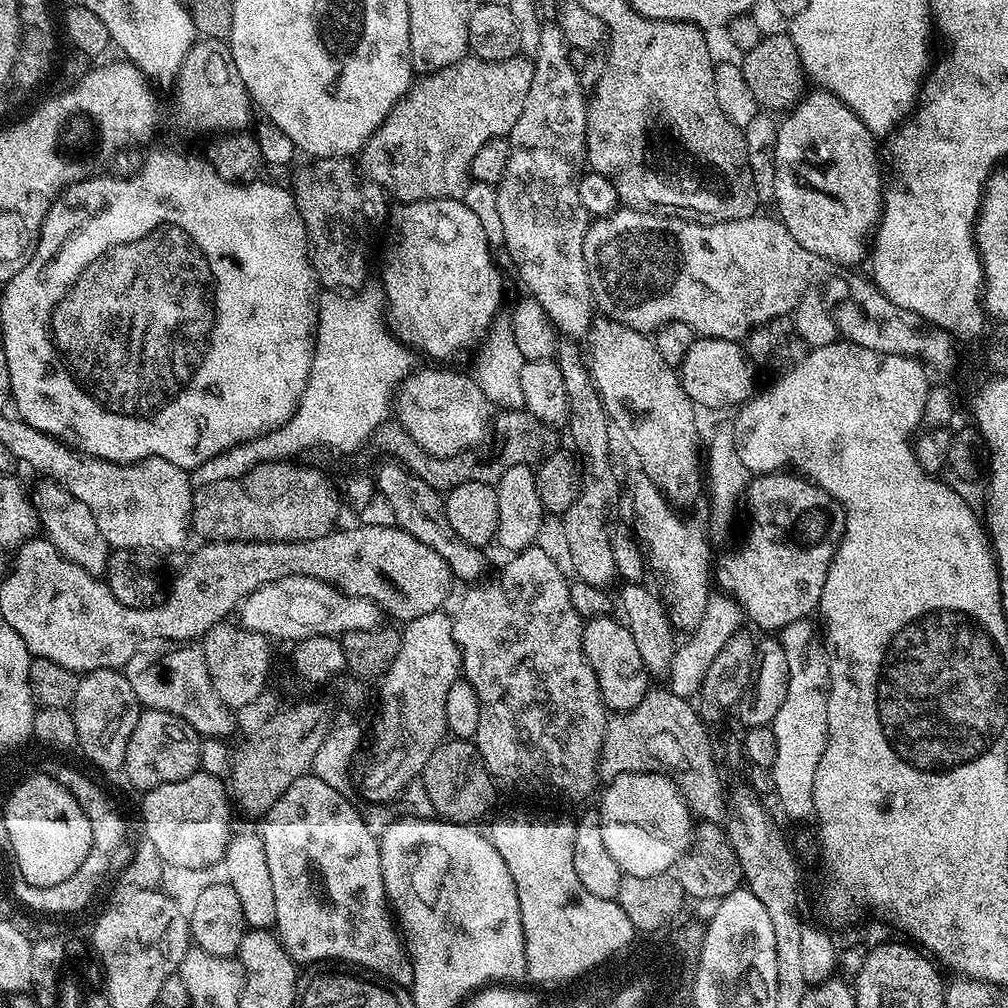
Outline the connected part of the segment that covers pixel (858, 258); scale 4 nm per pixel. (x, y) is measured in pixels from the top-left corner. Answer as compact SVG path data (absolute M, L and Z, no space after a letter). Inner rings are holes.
M827 90L809 91L803 97L803 100L787 113L788 116L783 121L779 121L776 129L776 149L772 155L774 162L774 205L780 213L778 219L780 223L786 226L786 230L790 230L790 234L794 234L796 241L806 250L813 251L821 258L831 261L833 265L839 264L860 264L865 263L866 257L870 252L870 237L875 233L876 225L880 223L880 209L882 207L882 180L880 184L880 164L876 161L876 144L874 134L864 125L857 117L844 105L842 101ZM800 188L804 188L805 196L800 196Z

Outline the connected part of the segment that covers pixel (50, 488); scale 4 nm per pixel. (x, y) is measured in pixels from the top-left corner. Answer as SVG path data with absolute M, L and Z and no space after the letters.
M40 478L37 481L36 485L31 485L30 495L32 504L36 507L38 524L42 529L43 535L70 562L82 566L88 572L103 573L108 566L110 545L106 542L106 538L102 538L102 530L98 530L98 522L94 522L94 514L90 514L90 506L78 502L78 498L74 498L74 494L70 494L70 490L63 488L57 480Z

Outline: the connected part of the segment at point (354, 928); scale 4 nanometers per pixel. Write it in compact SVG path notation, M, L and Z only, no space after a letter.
M307 774L298 778L263 817L266 866L270 866L270 882L274 882L275 931L297 965L316 964L319 960L341 960L344 964L377 972L385 976L380 977L385 981L393 980L388 981L393 985L411 985L412 962L394 923L384 889L380 841L377 833L368 829L359 810L344 795L341 789L326 786L326 782L315 774Z

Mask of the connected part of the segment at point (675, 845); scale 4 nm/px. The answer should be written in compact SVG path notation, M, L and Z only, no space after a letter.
M659 771L627 772L614 777L607 785L608 789L605 790L604 797L598 805L602 838L606 841L606 850L610 850L614 862L618 862L621 873L626 876L650 878L654 874L668 872L687 852L688 844L692 840L694 816L692 812L688 813L689 801L684 800L680 795L675 779L659 776L656 772Z

